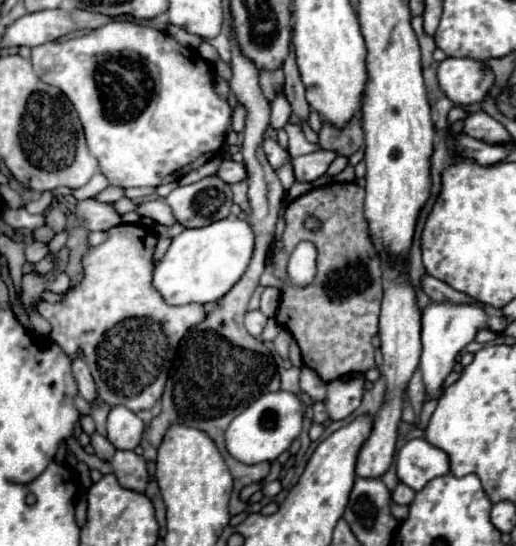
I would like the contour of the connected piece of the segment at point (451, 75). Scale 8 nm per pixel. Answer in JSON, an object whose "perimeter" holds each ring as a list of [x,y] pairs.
{"perimeter":[[[447,58],[437,68],[439,86],[459,106],[483,102],[495,84],[493,70],[473,58]]]}

